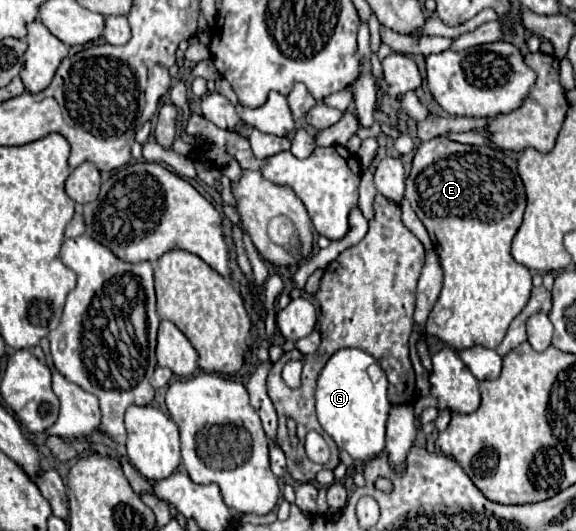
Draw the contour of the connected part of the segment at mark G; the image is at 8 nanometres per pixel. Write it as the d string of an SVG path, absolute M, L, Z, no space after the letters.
M362 349L336 351L318 377L318 421L336 445L348 451L354 459L370 459L384 451L384 429L390 409L387 390L388 380L379 362Z

